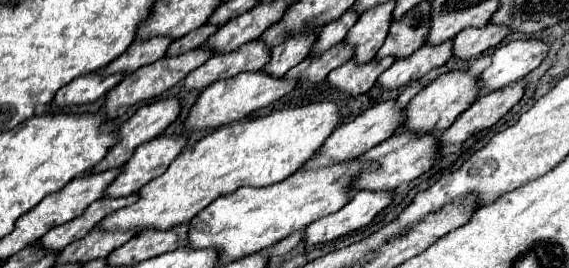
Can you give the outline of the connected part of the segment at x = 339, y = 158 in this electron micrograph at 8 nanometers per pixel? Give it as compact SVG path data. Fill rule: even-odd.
M386 101L386 103L378 103L374 107L370 107L368 111L360 113L354 121L346 123L346 125L340 125L326 141L324 145L318 149L318 153L308 159L308 163L304 163L302 169L322 169L326 165L334 165L334 163L342 163L342 161L350 161L350 159L356 159L360 155L364 155L364 151L380 145L382 141L386 141L388 137L392 137L392 133L402 125L402 109L396 109L396 103L394 101Z

